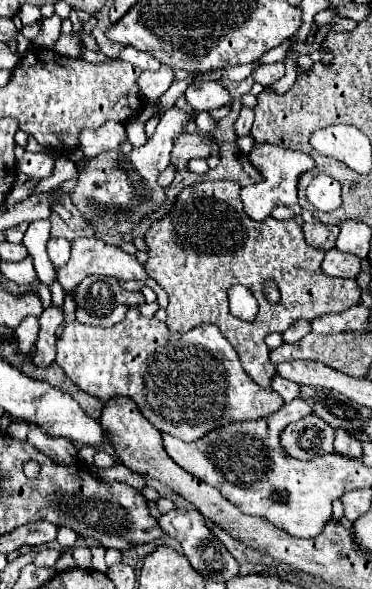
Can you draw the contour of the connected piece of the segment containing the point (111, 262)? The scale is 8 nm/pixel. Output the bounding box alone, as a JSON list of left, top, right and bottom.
[56,237,148,291]

